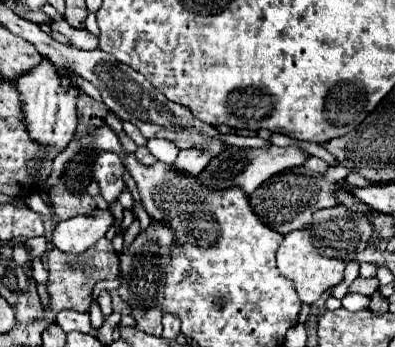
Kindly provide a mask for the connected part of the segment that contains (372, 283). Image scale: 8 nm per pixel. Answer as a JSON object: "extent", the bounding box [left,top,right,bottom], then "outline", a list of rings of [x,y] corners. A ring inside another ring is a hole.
{"extent":[349,277,379,297],"outline":[[[357,277],[357,279],[349,285],[349,291],[351,291],[351,293],[361,293],[361,295],[367,295],[367,297],[371,297],[377,289],[379,289],[377,277],[369,277],[369,279]]]}

